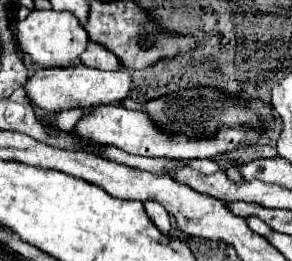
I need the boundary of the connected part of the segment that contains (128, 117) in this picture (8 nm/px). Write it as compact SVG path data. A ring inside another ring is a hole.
M106 104L102 108L82 108L84 114L76 122L74 132L82 138L94 140L98 144L112 144L128 154L140 156L162 156L162 158L176 158L176 160L190 160L190 158L214 158L216 154L224 154L236 148L252 146L262 138L260 130L254 128L222 128L214 138L186 138L186 136L166 136L154 128L150 118L140 110L128 110L120 104Z

